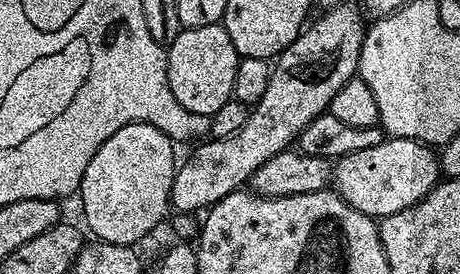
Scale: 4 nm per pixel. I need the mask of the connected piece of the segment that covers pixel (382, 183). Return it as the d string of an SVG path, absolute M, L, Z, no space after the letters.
M388 137L366 151L354 151L332 165L331 184L340 197L367 217L379 219L406 211L441 180L437 154L429 146L405 137Z

